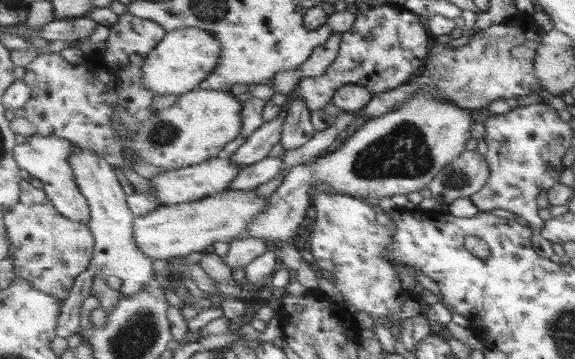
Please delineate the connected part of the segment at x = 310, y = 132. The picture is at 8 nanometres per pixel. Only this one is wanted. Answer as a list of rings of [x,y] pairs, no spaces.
[[[295,98],[290,105],[287,122],[285,122],[282,143],[286,149],[296,149],[305,146],[318,133],[318,128],[312,122],[311,108],[301,100]]]

